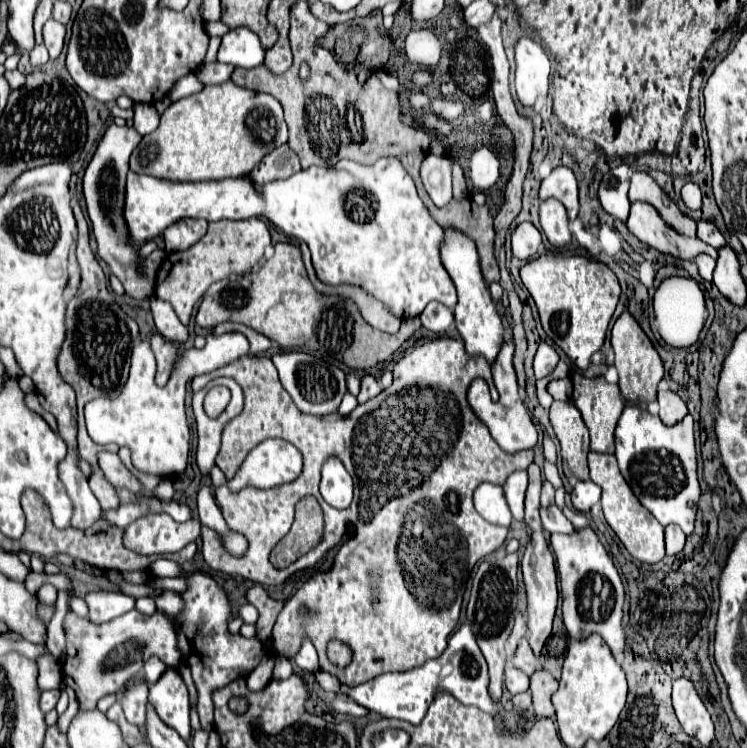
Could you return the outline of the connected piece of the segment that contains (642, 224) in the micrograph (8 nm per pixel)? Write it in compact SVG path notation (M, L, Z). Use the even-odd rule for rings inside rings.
M645 202L631 204L631 214L627 220L627 228L633 236L637 236L643 244L669 254L679 260L693 260L699 254L709 254L717 258L717 250L701 242L699 238L685 238L677 234L671 226L667 226L655 208Z

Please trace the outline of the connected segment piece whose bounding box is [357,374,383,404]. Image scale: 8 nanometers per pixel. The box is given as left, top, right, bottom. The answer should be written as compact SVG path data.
M365 374L365 376L361 378L361 392L359 392L359 396L357 396L359 404L363 404L363 402L375 398L381 390L383 390L381 384L379 384L371 374Z

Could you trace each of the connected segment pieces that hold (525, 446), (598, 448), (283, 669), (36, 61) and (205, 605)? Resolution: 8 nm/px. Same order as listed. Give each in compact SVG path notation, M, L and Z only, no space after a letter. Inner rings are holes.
M503 344L495 364L491 366L493 370L493 380L495 380L495 386L499 390L499 400L497 402L491 402L491 396L489 396L489 388L483 380L475 380L471 382L469 386L469 394L467 394L467 402L469 406L473 408L473 412L485 422L485 426L489 428L493 440L507 452L507 454L515 454L515 452L521 452L521 450L531 450L535 444L537 444L537 428L531 420L531 416L527 414L527 408L523 406L523 400L519 398L519 392L517 392L517 378L515 378L515 370L513 370L513 346L511 344Z
M573 374L573 404L577 406L577 410L583 416L583 422L591 434L591 452L609 452L613 454L613 432L615 432L615 424L625 408L625 400L619 392L617 384L609 384L603 376L597 378L585 378L581 374Z
M279 660L279 662L275 662L275 668L273 668L273 678L287 678L287 676L291 676L293 674L293 666L291 666L291 662L287 662L287 660Z
M37 44L29 54L31 54L31 66L35 66L35 68L49 62L49 54L47 54L47 48L43 44Z
M207 574L187 576L187 590L179 592L185 608L181 614L171 616L175 626L179 652L183 654L185 664L191 668L191 676L199 694L199 718L203 730L213 728L213 700L211 694L215 688L223 688L229 682L247 676L265 656L265 646L257 640L247 640L241 634L229 632L229 620L233 618L233 608L227 598L227 592Z

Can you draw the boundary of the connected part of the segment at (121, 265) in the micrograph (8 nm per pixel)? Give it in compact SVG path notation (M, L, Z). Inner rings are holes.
M109 124L109 128L105 130L103 138L99 140L97 150L83 174L83 194L85 194L85 202L87 202L87 214L91 218L91 226L93 226L97 244L99 244L97 254L101 260L107 262L111 272L121 280L121 284L125 286L125 292L135 300L143 300L153 294L155 274L161 268L161 262L165 258L165 252L157 248L153 254L149 254L147 258L141 260L139 252L129 242L127 226L123 220L123 196L125 196L123 192L125 192L125 176L129 172L129 156L137 148L139 142L141 142L141 134L135 128ZM139 264L143 264L145 276L137 274Z

